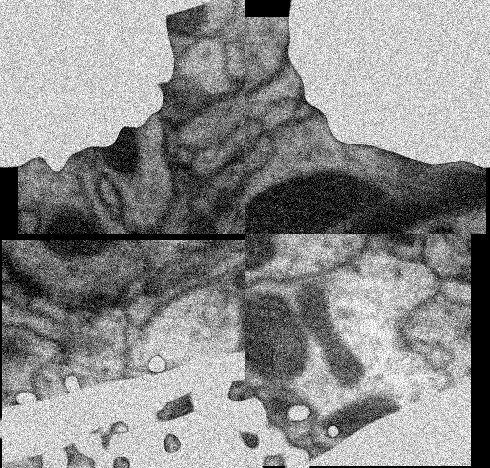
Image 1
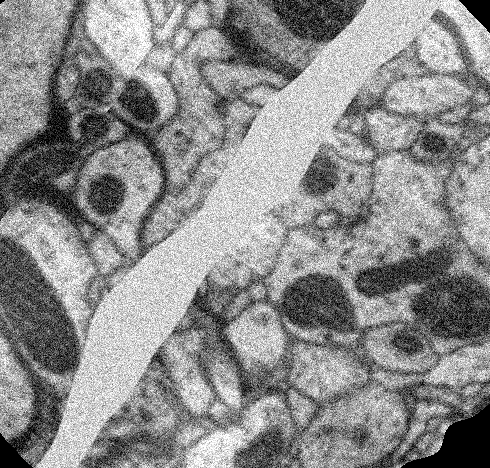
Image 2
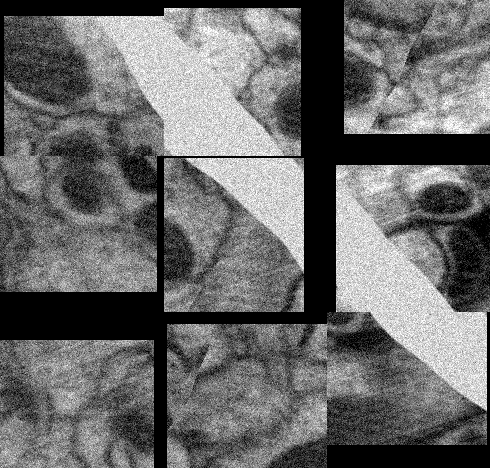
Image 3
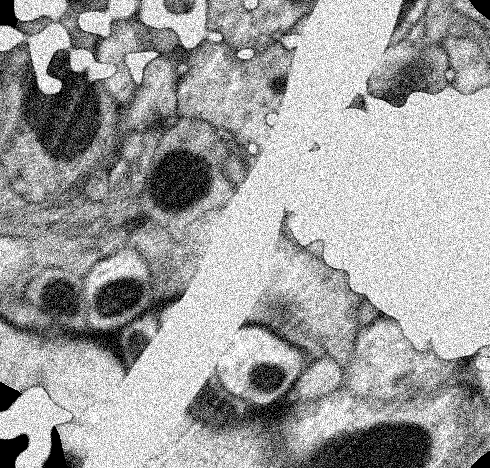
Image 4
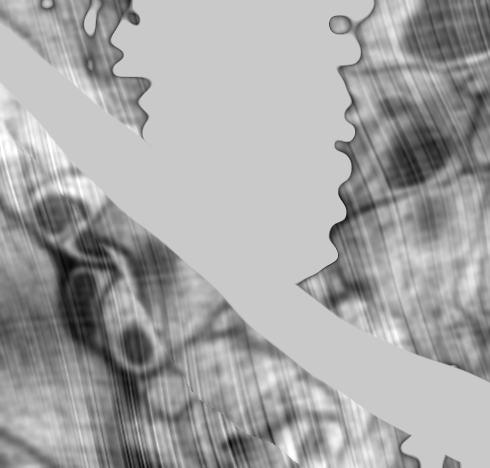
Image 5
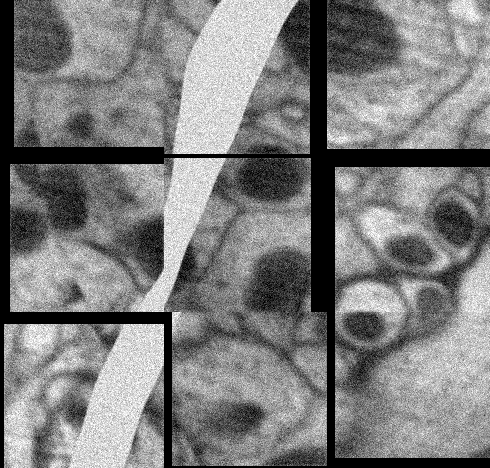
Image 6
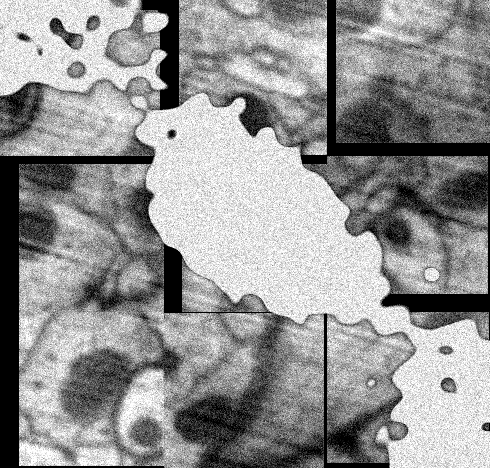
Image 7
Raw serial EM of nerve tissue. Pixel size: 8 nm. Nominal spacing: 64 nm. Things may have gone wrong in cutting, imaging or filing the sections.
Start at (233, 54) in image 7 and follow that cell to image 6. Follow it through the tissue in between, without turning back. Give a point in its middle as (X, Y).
(337, 129)

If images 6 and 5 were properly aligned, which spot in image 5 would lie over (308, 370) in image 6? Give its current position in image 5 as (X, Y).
(180, 400)

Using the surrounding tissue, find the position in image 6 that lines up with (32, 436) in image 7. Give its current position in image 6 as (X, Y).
(243, 333)

